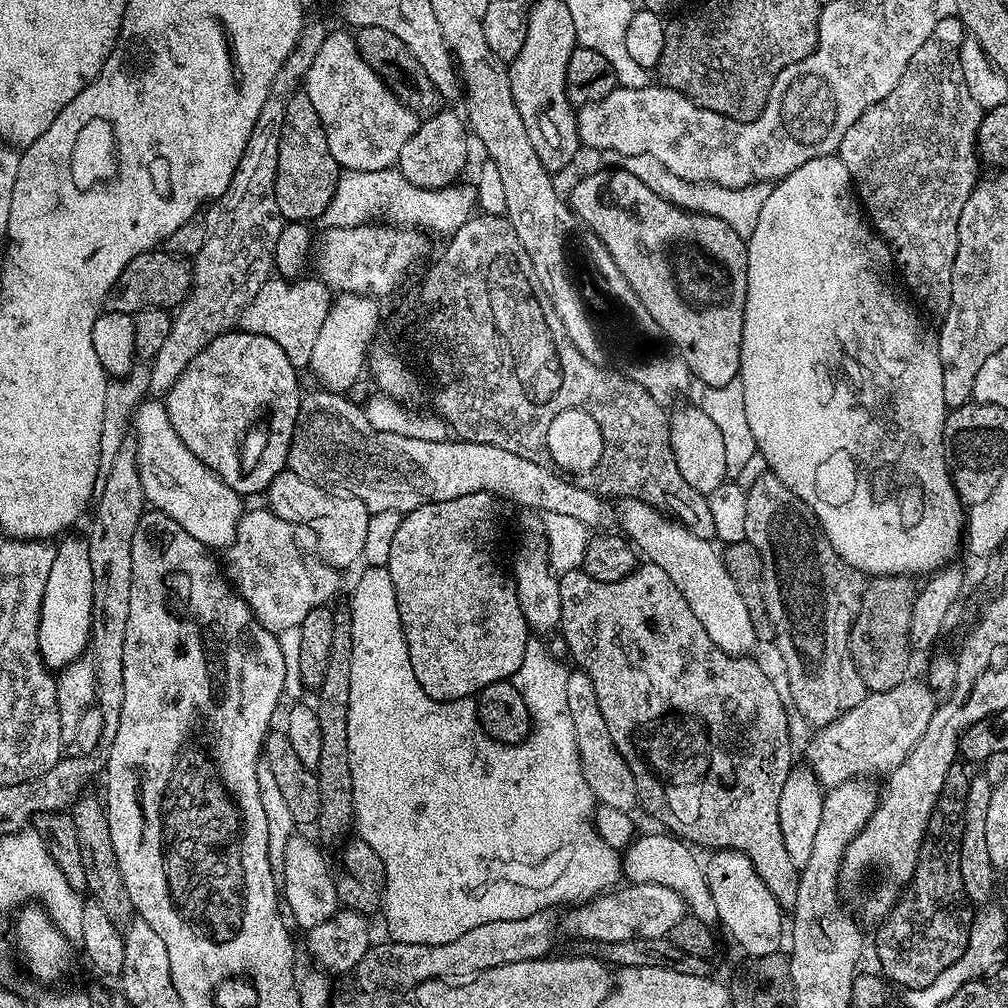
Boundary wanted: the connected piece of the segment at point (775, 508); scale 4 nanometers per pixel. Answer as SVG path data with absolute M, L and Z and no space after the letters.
M767 470L766 472L761 474L761 477L758 478L756 482L747 491L747 496L745 498L746 506L748 507L748 513L746 514L746 522L748 525L745 527L745 540L749 540L750 543L754 546L754 550L758 550L758 554L762 558L762 574L764 575L764 597L766 598L766 606L768 607L768 613L770 614L770 622L774 622L774 634L776 635L776 639L774 641L774 648L777 648L780 651L780 656L784 659L784 672L788 675L788 692L787 695L790 697L792 695L792 700L796 703L796 708L798 711L801 712L802 715L805 716L806 719L809 720L810 723L814 724L813 726L823 726L825 724L830 724L838 719L844 712L850 710L854 706L858 706L860 702L862 702L864 696L866 695L866 689L864 687L864 683L862 682L862 678L858 674L858 670L854 666L854 658L850 658L850 650L848 649L848 639L850 638L850 630L852 629L852 624L856 621L856 615L858 614L858 606L862 602L862 594L864 593L864 585L866 583L866 576L865 573L860 572L854 566L850 566L846 563L846 561L841 558L841 556L834 550L834 546L830 546L830 542L826 538L826 534L820 528L820 523L816 521L816 516L813 512L808 509L801 500L799 500L796 495L786 485L784 485L781 480L775 476L772 471Z

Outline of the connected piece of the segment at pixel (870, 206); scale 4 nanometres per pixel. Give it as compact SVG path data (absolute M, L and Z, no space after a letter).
M959 16L942 18L942 22L938 22L938 26L934 26L930 38L926 38L926 42L922 42L922 46L918 46L914 58L910 58L910 66L906 66L906 74L902 74L902 78L898 78L898 86L894 86L894 90L890 90L890 94L886 94L877 104L869 106L862 114L862 118L858 118L858 122L854 122L854 126L850 126L850 130L846 130L846 138L842 138L838 153L840 161L844 163L850 174L855 195L858 197L871 227L882 241L883 247L885 244L892 251L892 260L896 263L896 268L900 271L905 286L924 303L923 311L925 313L927 313L926 311L933 312L936 318L942 318L948 313L952 267L958 248L958 218L962 218L962 206L966 206L966 198L970 198L973 188L978 183L978 175L976 176L977 132L986 113L985 109L978 106L978 102L974 102L970 90L966 90L966 78L962 78L960 47L965 35L966 29Z

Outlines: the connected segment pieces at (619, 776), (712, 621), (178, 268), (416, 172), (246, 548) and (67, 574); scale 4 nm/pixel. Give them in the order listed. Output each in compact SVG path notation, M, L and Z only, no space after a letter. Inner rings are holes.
M583 670L569 671L566 682L566 706L570 706L570 718L574 722L574 738L578 746L582 774L590 790L603 807L631 813L632 807L635 809L638 804L634 774L630 774L630 766L626 766L622 754L614 746L614 738L610 738L606 718L602 718L602 710L594 694L594 686Z
M624 498L619 504L618 524L624 527L623 535L639 549L647 563L656 564L670 574L670 582L682 590L682 598L690 602L694 618L706 626L706 634L710 634L716 647L725 654L751 653L748 651L758 644L754 626L750 626L746 602L742 602L742 594L738 594L738 586L734 586L734 578L730 578L724 557L714 546L716 544L698 538L698 534L673 522L663 511L646 502Z
M153 250L138 254L122 270L118 282L108 291L104 308L109 312L135 314L143 308L175 309L188 298L192 289L192 265L183 256L174 256L167 250Z
M433 111L429 120L421 119L400 151L398 171L416 188L439 190L455 185L460 171L468 164L469 129L461 117L459 120L454 113L444 111Z
M261 506L256 508L253 512L245 511L240 517L238 522L238 530L236 531L236 537L234 542L229 544L226 549L226 555L228 555L228 568L226 564L226 575L233 588L240 593L242 599L250 606L250 610L254 614L254 618L259 624L266 630L270 630L274 633L279 633L282 630L290 630L291 628L299 628L302 618L306 618L306 614L310 614L310 610L327 605L328 600L332 600L336 596L336 591L340 588L340 576L341 573L337 569L332 568L326 561L320 557L320 547L316 545L316 535L311 532L305 524L295 524L294 522L286 522L286 518L278 518L278 514L274 514L267 507Z
M73 534L65 535L63 539L56 544L54 563L50 566L50 574L46 578L46 590L42 594L42 610L40 611L40 625L38 626L38 646L40 647L40 653L44 659L44 664L50 670L62 670L68 664L73 664L75 660L79 660L81 656L85 655L86 649L89 647L92 638L92 621L94 619L94 611L92 612L92 607L96 604L98 593L94 586L94 570L92 569L92 559L90 558L90 544L89 541L84 541L82 537L72 535Z

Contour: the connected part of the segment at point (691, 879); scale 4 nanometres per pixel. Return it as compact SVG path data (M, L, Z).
M666 834L635 837L621 855L623 877L631 884L662 885L674 890L690 907L692 916L698 918L703 925L715 927L719 923L718 908L713 895L709 893L708 878L703 863L698 862L692 852L694 850L683 839Z

